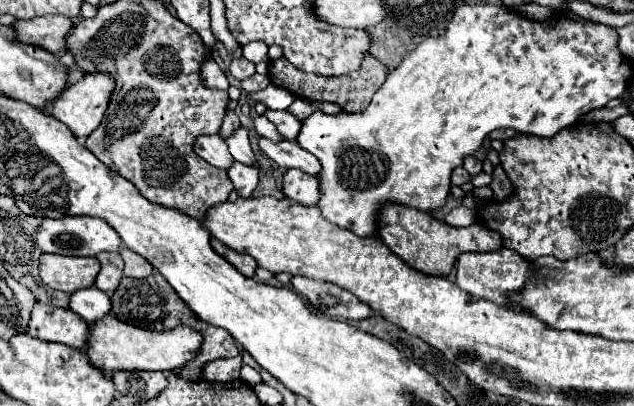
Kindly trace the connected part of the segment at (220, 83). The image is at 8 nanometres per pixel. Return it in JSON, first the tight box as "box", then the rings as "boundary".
{"box":[201,60,229,90],"boundary":[[[209,60],[203,64],[201,68],[201,78],[203,78],[203,84],[207,84],[209,88],[221,88],[221,90],[227,90],[229,88],[229,80],[227,76],[219,70],[219,66],[215,64],[215,60]]]}

